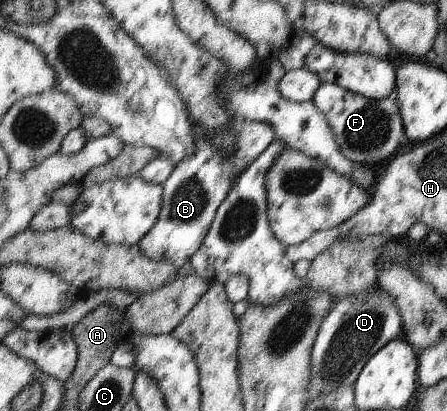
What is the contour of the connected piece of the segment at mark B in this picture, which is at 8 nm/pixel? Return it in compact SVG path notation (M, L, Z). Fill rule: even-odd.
M236 120L230 123L230 131L233 133L231 138L235 139L235 143L230 148L222 148L221 143L205 133L205 128L199 122L192 125L195 150L175 165L163 183L164 201L161 203L160 217L156 225L136 244L150 260L172 262L178 268L184 266L201 249L210 226L216 221L217 211L236 184L236 179L277 137L277 132L269 123Z

